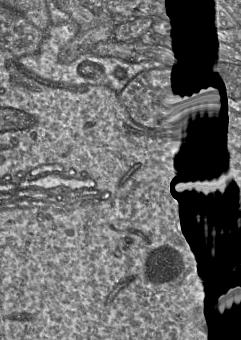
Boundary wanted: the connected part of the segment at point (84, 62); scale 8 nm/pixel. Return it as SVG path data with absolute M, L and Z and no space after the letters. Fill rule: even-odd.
M75 22L60 25L51 24L45 31L44 39L39 50L30 55L24 55L17 61L19 66L31 76L52 84L69 87L81 87L87 85L107 86L116 93L120 93L127 84L143 71L158 68L168 61L145 60L141 62L130 62L116 57L101 57L91 52L79 56L75 61L65 64L60 61L61 50L74 39L79 32L79 25ZM116 71L125 71L125 77L118 78Z

